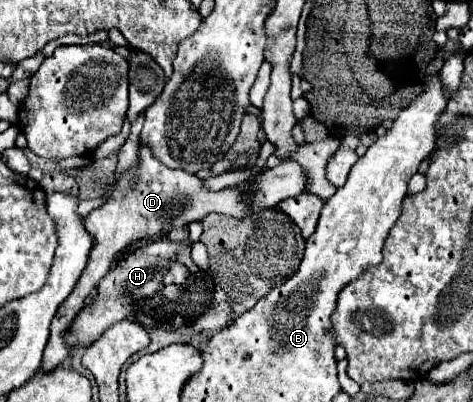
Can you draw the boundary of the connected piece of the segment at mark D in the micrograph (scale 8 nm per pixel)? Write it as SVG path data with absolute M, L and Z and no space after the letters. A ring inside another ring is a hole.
M141 147L139 149L139 167L135 169L135 173L127 171L121 181L111 179L105 189L111 191L113 197L99 211L93 211L91 215L85 217L85 227L95 237L95 247L89 255L89 263L83 271L81 279L77 281L71 295L61 303L57 315L51 321L51 335L49 335L49 343L43 351L43 363L41 363L43 371L53 371L69 357L69 351L65 347L61 333L65 331L65 327L69 327L69 323L83 309L85 299L89 297L91 289L95 289L99 279L109 273L111 261L115 259L115 255L121 249L125 249L127 245L131 245L139 239L153 237L161 231L167 233L171 227L181 227L185 223L199 221L207 213L223 213L223 215L243 219L247 213L255 213L265 207L275 207L277 203L281 203L293 195L305 193L305 171L301 171L299 163L285 161L285 163L265 171L261 175L261 179L257 177L255 183L249 187L227 187L221 191L207 191L203 187L201 179L197 179L195 175L191 175L183 169L169 169L167 165L161 165L151 155L151 151L147 147ZM131 175L137 177L135 187L131 187Z

